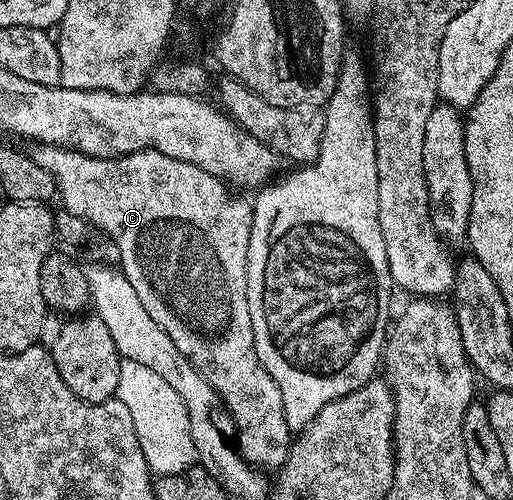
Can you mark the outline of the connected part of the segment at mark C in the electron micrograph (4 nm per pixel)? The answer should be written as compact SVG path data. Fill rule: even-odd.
M34 144L29 149L28 154L36 162L36 166L44 166L44 170L48 170L48 174L52 174L60 200L62 196L61 207L65 211L84 218L97 231L99 228L100 231L107 232L107 234L102 234L108 237L109 243L116 253L120 271L128 278L128 282L132 282L132 290L136 290L140 302L144 302L144 310L148 310L148 314L152 314L152 322L156 322L156 326L160 326L164 330L164 334L168 334L168 338L172 338L172 342L176 342L176 348L184 354L184 358L188 358L190 365L207 380L211 388L214 389L217 399L226 403L224 405L225 411L230 419L234 421L236 429L238 455L247 464L258 470L266 470L262 468L281 469L290 453L292 430L284 418L284 398L280 398L280 390L275 386L274 379L268 374L268 370L264 370L264 366L256 354L254 335L252 334L252 314L248 314L246 263L248 262L248 238L252 234L252 222L254 221L254 209L251 201L249 199L245 200L242 196L237 196L237 194L242 194L231 190L219 177L206 172L200 166L180 162L176 158L168 158L168 154L160 154L155 148L145 148L142 152L118 156L114 160L96 158L79 152L76 148L61 148L55 144Z

